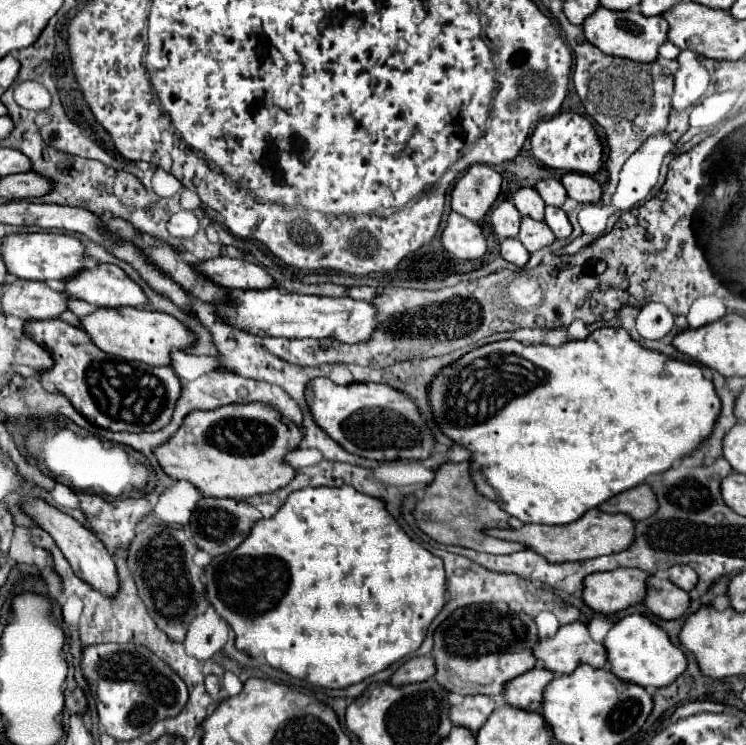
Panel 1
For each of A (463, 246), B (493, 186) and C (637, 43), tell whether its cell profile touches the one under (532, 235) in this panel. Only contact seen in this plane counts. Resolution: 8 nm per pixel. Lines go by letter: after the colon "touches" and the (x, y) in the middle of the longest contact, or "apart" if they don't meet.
A: apart
B: apart
C: apart

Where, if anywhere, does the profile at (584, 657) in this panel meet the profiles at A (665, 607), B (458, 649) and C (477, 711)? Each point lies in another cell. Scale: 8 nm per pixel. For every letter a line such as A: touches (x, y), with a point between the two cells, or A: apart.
A: apart
B: touches (533, 652)
C: apart

